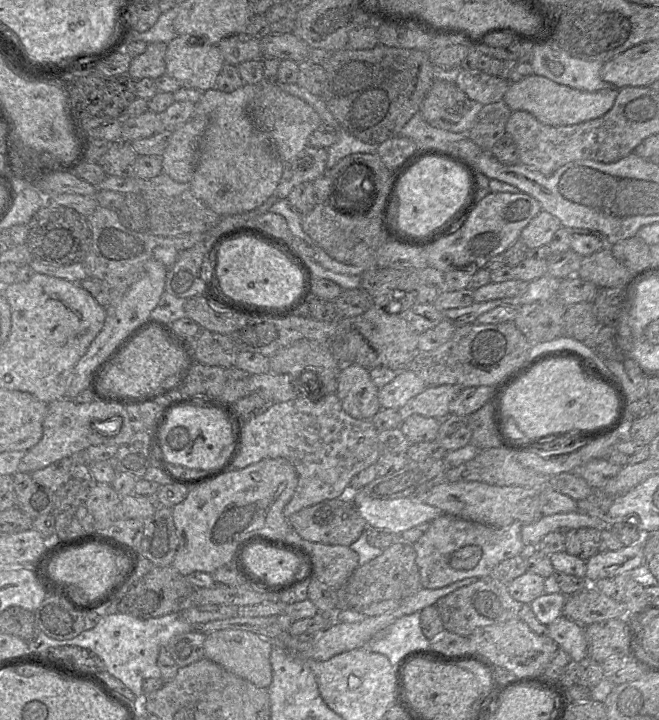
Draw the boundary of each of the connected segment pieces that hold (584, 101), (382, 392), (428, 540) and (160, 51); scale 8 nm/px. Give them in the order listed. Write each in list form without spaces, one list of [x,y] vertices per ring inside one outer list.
[[[531,74],[509,83],[502,100],[512,111],[527,111],[543,124],[566,126],[603,116],[612,108],[617,94],[618,89],[615,87],[606,87],[595,92],[581,91],[558,84],[544,76]]]
[[[402,369],[391,382],[379,388],[380,407],[405,410],[409,401],[425,387],[422,379],[412,370]]]
[[[453,515],[437,517],[414,544],[422,588],[439,589],[470,577],[489,576],[502,561],[525,555],[519,527],[492,527]]]
[[[147,43],[144,53],[132,58],[128,70],[129,76],[136,80],[150,78],[156,80],[166,74],[167,43]]]

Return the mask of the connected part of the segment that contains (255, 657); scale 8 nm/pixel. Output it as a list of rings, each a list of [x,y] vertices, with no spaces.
[[[218,630],[206,634],[204,657],[228,672],[249,681],[258,688],[267,689],[272,682],[270,653],[272,642],[252,632],[243,630]]]

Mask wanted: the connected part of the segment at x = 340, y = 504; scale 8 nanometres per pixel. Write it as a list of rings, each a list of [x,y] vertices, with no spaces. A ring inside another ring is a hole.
[[[350,495],[305,507],[288,518],[288,522],[304,540],[343,546],[350,546],[357,541],[367,528],[365,519],[360,515]]]

